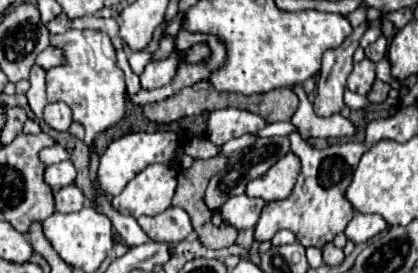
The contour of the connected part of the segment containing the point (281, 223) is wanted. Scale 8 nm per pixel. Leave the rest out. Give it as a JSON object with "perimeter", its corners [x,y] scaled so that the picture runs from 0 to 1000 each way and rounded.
{"perimeter":[[[833,520],[833,527],[809,527],[809,535],[775,542],[775,549],[756,549],[756,608],[722,608],[699,711],[670,740],[656,733],[632,755],[627,791],[612,821],[608,872],[632,886],[632,879],[646,879],[665,842],[689,835],[708,857],[708,872],[727,901],[770,908],[780,886],[794,886],[794,872],[809,850],[823,850],[828,821],[847,791],[847,762],[828,733],[823,703],[871,557],[876,557],[876,535],[856,520]]]}

